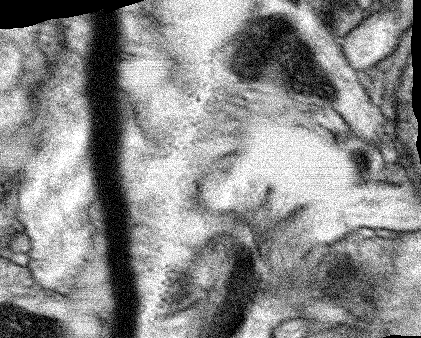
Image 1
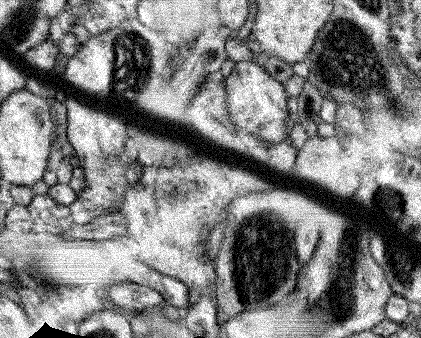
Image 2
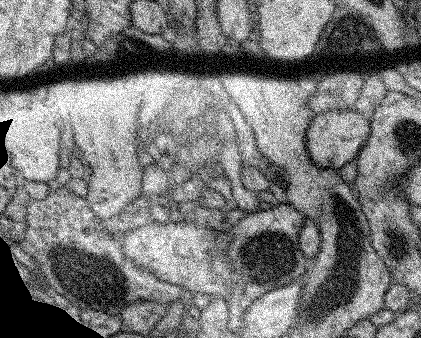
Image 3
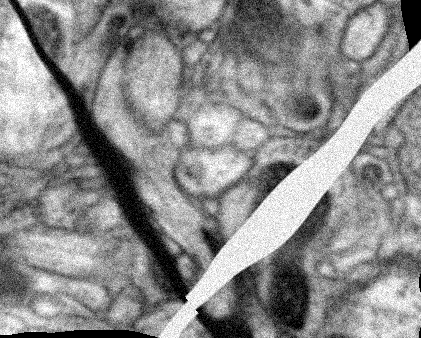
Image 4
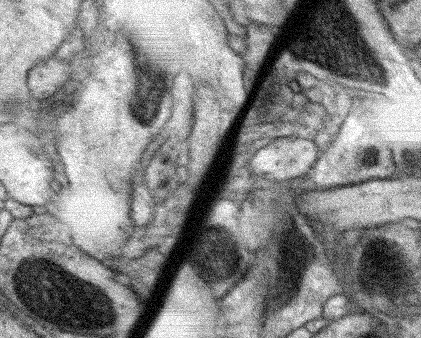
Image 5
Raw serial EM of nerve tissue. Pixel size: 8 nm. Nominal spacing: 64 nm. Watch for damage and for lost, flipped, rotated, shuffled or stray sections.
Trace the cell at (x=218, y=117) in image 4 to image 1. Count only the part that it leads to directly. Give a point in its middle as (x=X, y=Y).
(x=240, y=134)

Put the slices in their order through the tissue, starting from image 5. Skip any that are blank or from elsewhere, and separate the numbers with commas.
5, 1, 3, 2, 4

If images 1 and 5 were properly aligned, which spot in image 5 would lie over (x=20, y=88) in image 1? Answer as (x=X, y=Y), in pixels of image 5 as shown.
(x=56, y=55)

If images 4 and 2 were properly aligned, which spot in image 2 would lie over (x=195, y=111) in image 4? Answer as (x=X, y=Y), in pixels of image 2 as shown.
(x=304, y=138)

